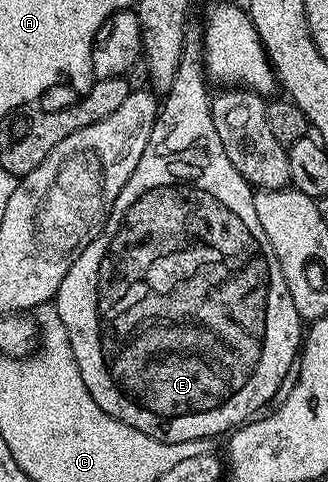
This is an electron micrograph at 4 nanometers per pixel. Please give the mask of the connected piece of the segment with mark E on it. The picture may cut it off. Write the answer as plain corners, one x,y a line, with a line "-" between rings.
191,22
187,25
177,78
162,97
153,134
149,134
149,146
145,146
145,154
141,154
137,170
133,170
129,182
125,182
125,190
117,194
117,202
101,234
79,255
77,262
73,262
53,301
61,314
61,322
65,322
65,330
69,330
69,346
73,346
73,358
77,358
81,378
89,394
93,394
93,402
97,402
97,406
101,406
105,414
133,426
133,430
141,430
141,434
145,434
150,440
160,440
166,444
206,441
207,436
230,433
252,419
258,413
255,412
258,408
266,409
266,404
280,395
284,387
283,379
292,375
301,352
301,341
305,336
304,321
297,314
297,306
293,306
293,298
285,286
277,254
273,254
273,246
269,246
269,238
265,238
265,230
261,230
255,192
247,180
237,174
237,166
229,162
229,154
225,154
221,138
217,138
207,84
209,85
209,80
203,66
203,34
200,25

